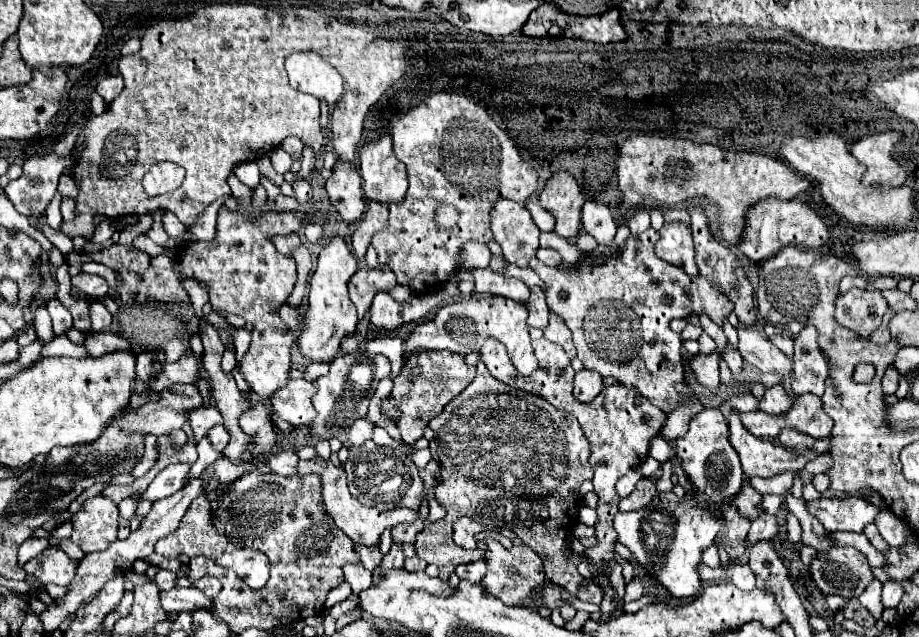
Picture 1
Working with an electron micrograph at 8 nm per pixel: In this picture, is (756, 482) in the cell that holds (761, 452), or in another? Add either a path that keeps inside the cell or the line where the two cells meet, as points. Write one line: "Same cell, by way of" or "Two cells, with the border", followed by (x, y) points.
Two cells, with the border (749, 479), (752, 479), (754, 477), (768, 479), (772, 476), (776, 476), (777, 474), (781, 474), (789, 470), (793, 470), (797, 473)

